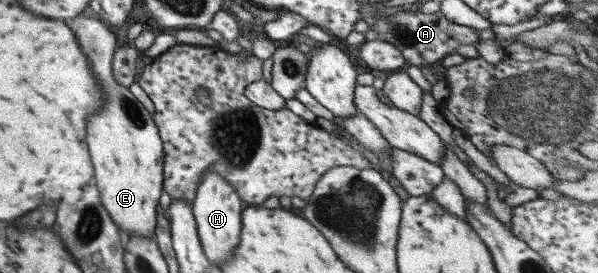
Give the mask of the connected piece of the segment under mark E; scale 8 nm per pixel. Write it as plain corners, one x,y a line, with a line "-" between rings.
77,16
79,28
75,32
77,44
81,46
85,58
89,58
91,70
103,86
105,106
97,112
89,124
85,142
89,148
89,156
93,167
93,180
99,192
101,206
109,214
111,222
117,226
119,234
143,236
152,238
155,229
156,210
161,196
162,171
162,142
152,116
145,111
141,103
133,97
129,89
119,86
111,76
111,61
115,50
115,34
109,25
103,26
99,20

